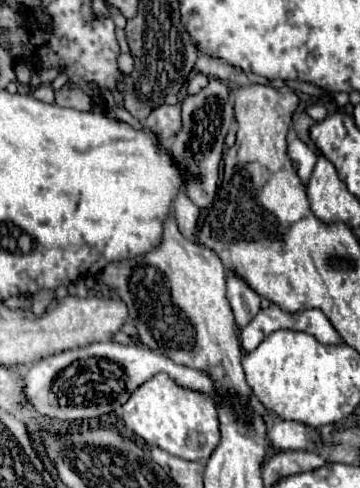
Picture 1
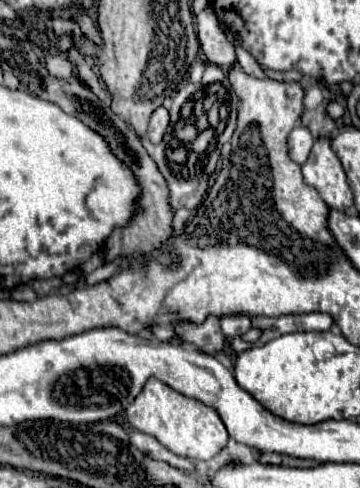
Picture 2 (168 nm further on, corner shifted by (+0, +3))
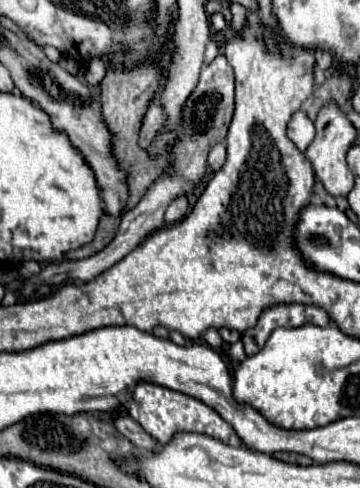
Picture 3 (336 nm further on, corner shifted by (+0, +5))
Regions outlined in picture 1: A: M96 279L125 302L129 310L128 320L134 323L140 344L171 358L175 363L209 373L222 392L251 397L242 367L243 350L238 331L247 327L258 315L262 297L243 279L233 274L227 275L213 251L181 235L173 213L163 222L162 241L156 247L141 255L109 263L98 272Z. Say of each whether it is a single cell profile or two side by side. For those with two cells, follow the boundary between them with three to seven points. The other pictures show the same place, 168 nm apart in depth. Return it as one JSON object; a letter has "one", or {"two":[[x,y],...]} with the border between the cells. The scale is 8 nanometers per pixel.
{"A":{"two":[[227,275],[225,278],[225,296],[232,311],[237,331]]}}

